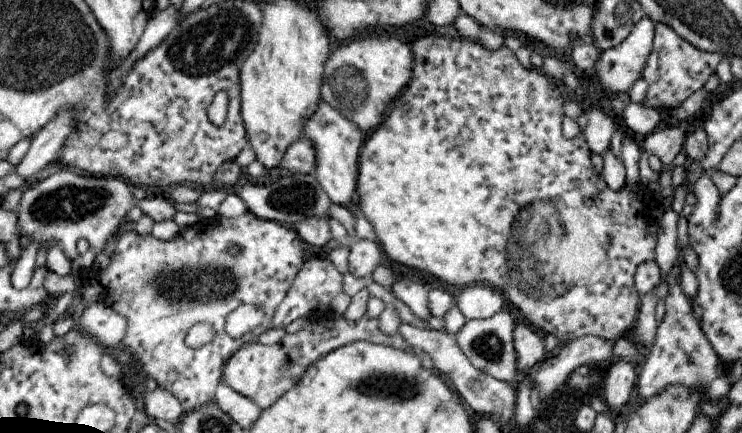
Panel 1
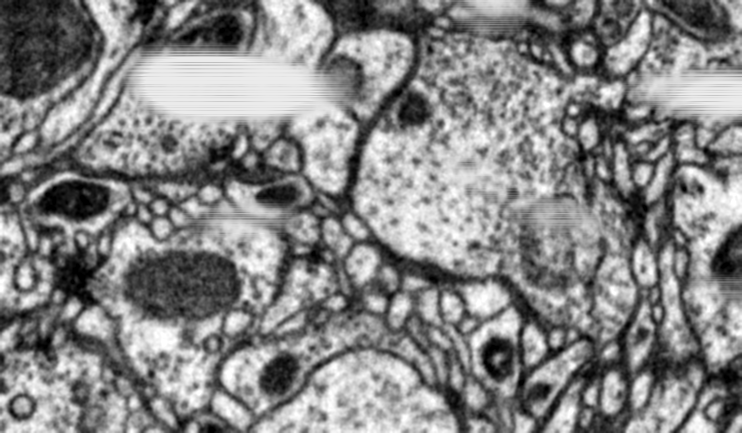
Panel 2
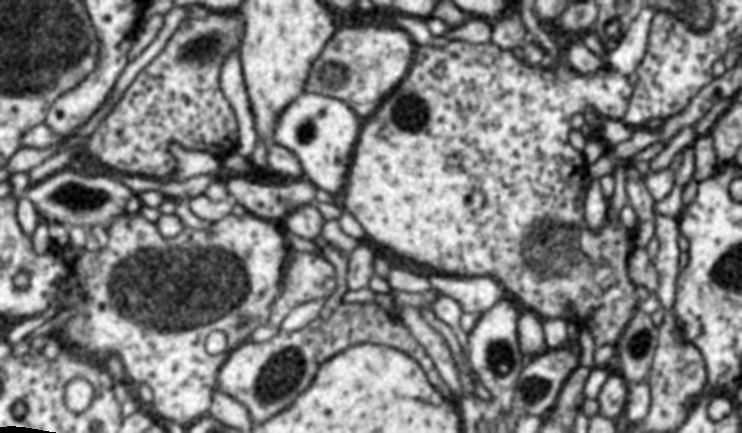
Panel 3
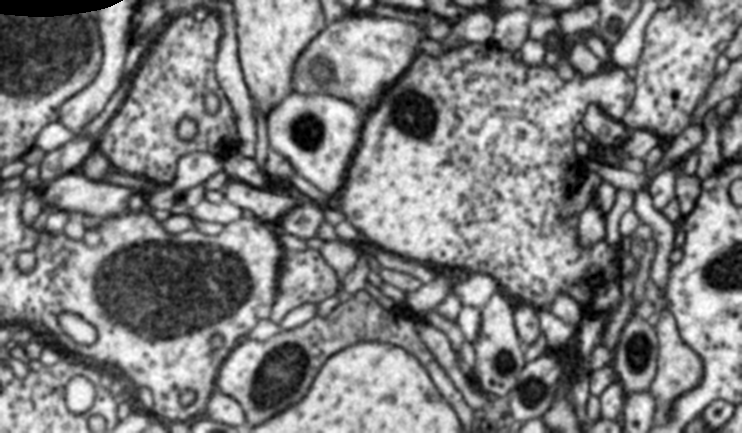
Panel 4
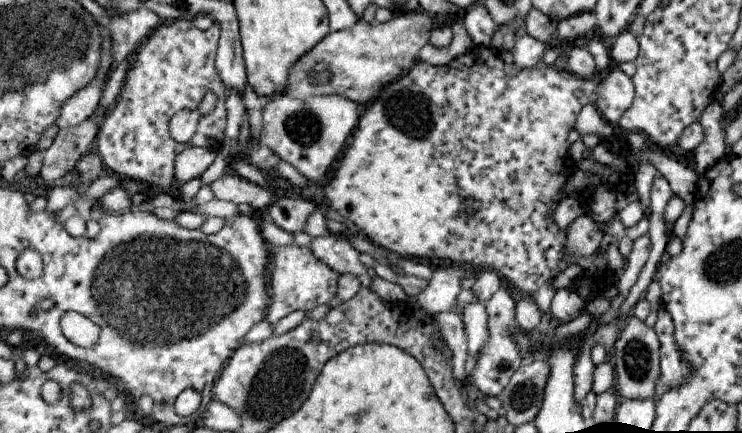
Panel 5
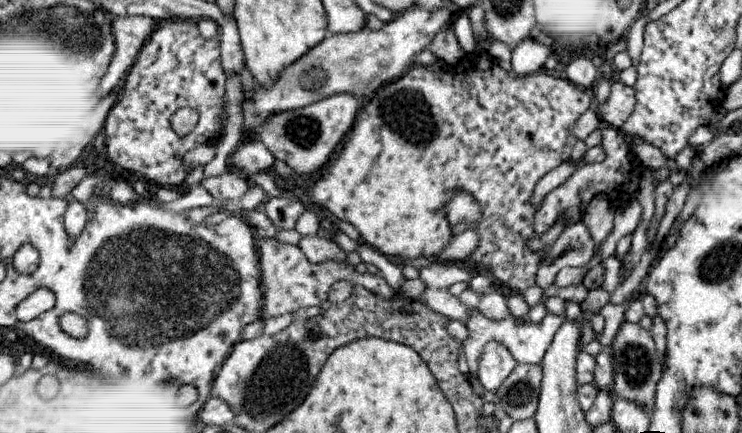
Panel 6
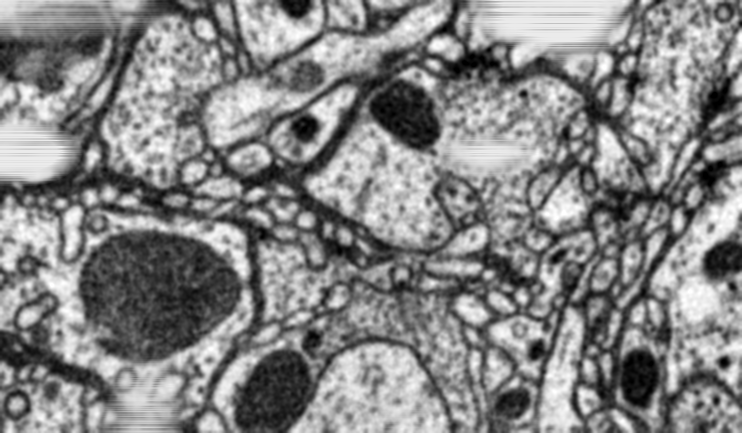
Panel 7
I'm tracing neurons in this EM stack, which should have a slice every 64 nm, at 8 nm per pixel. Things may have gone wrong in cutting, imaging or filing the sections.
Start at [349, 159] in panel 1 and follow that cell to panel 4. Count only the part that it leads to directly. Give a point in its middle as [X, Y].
[318, 136]

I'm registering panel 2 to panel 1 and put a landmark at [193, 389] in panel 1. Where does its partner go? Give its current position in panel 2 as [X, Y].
[192, 390]

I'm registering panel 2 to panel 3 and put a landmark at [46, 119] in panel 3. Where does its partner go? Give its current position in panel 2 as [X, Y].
[45, 119]

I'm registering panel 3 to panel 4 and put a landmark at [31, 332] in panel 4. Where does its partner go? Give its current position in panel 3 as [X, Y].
[33, 334]

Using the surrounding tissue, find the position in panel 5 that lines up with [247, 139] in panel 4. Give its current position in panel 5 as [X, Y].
[243, 135]

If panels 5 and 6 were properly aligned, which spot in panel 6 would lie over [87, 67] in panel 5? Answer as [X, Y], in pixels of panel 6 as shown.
[93, 67]

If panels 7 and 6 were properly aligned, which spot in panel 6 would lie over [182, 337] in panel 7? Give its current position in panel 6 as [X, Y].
[180, 332]

